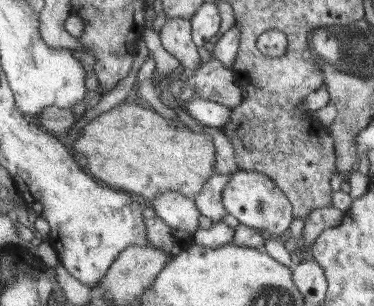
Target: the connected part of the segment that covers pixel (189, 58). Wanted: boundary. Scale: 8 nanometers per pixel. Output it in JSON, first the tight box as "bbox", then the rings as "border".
{"bbox":[159,18,201,70],"border":[[[167,18],[159,37],[163,48],[180,61],[181,69],[196,70],[200,67],[201,55],[192,41],[192,23],[189,19]]]}

